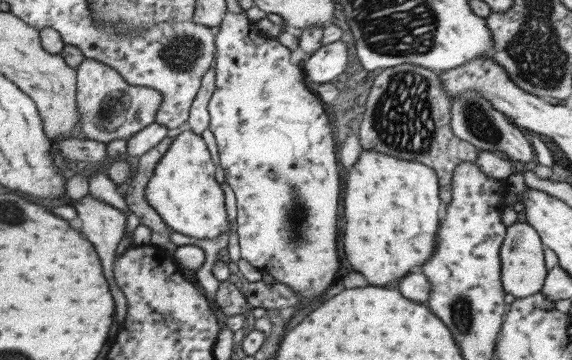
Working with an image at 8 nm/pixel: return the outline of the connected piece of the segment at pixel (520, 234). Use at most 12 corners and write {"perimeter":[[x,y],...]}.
{"perimeter":[[528,223],[506,227],[500,283],[514,299],[542,290],[540,237]]}

